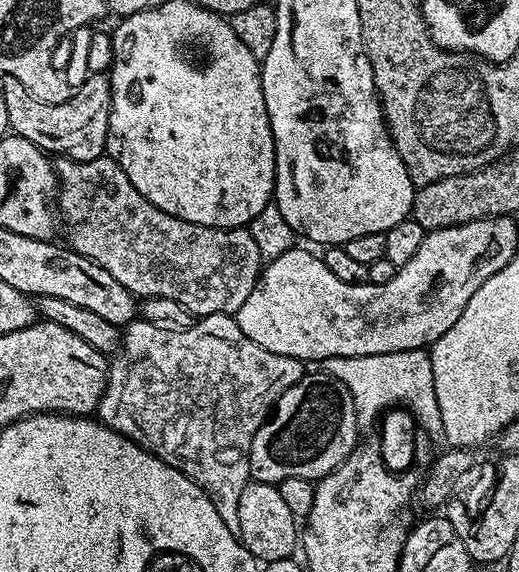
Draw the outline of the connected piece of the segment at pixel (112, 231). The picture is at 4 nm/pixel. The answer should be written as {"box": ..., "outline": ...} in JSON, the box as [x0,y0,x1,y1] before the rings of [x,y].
{"box":[54,154,262,318],"outline":[[[107,154],[94,158],[90,162],[60,158],[55,161],[54,167],[58,181],[58,212],[62,217],[63,227],[64,224],[68,227],[69,241],[67,240],[67,243],[70,248],[78,255],[84,255],[87,259],[92,260],[103,270],[109,271],[126,290],[132,292],[133,296],[137,298],[157,296],[158,298],[173,299],[196,318],[213,316],[219,312],[234,314],[240,309],[242,302],[246,302],[246,298],[250,298],[250,290],[254,290],[257,279],[262,272],[262,259],[258,252],[257,243],[254,242],[254,238],[251,237],[247,227],[211,228],[210,226],[198,226],[194,222],[174,218],[170,214],[166,214],[166,210],[158,210],[158,206],[154,206],[154,202],[142,198],[142,194],[138,194],[138,190],[134,190],[134,182],[130,182],[130,178],[126,178],[126,170],[122,170],[120,163]]]}

